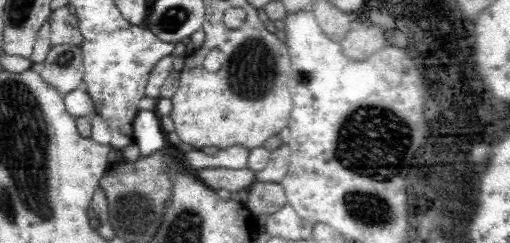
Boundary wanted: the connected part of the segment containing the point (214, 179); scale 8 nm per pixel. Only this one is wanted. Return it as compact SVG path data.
M248 166L244 169L226 169L222 167L214 169L193 170L194 175L202 180L212 190L227 189L229 192L248 191L250 185L257 181L254 170Z

